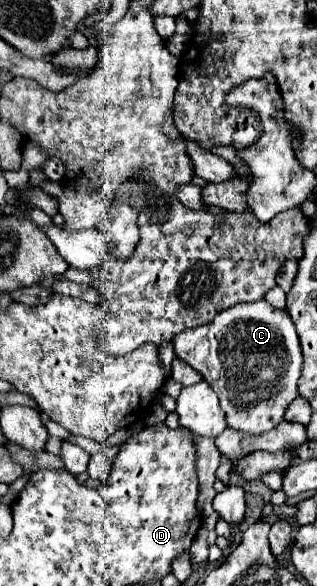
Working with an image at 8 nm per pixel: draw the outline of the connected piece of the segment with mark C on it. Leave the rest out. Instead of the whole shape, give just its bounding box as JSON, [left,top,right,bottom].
[173,299,301,435]

